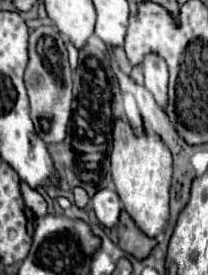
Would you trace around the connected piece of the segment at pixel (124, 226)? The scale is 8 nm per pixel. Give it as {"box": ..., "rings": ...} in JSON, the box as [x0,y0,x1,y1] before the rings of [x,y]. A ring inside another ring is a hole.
{"box":[119,210,157,258],"rings":[[[123,210],[119,216],[119,248],[123,248],[127,254],[133,254],[135,258],[145,258],[149,256],[149,252],[153,250],[153,246],[157,244],[155,238],[145,236],[137,224],[133,222],[133,218]]]}

